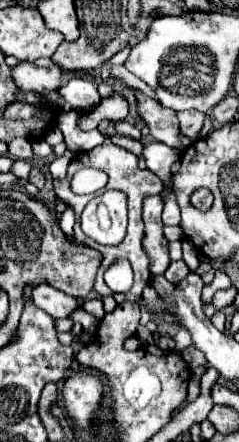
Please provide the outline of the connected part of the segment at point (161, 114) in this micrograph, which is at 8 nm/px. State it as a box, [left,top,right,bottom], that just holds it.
[133,89,181,149]

